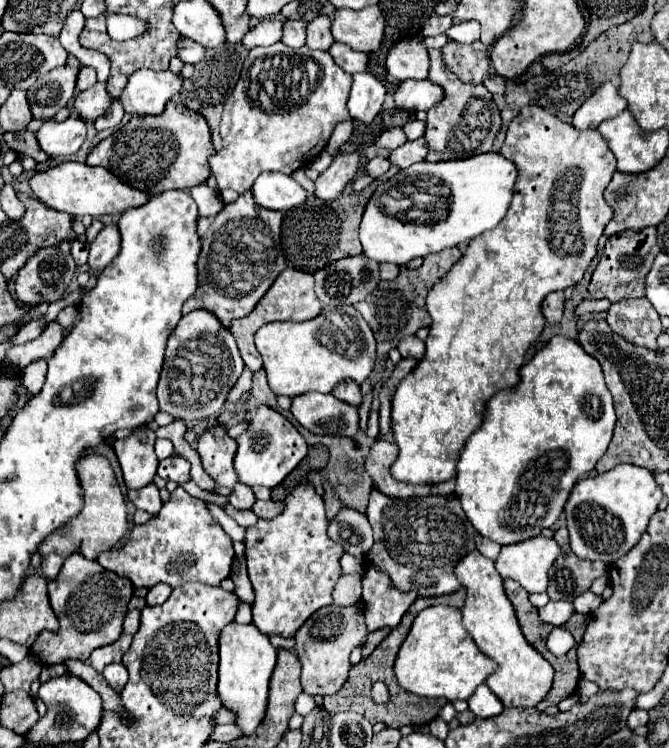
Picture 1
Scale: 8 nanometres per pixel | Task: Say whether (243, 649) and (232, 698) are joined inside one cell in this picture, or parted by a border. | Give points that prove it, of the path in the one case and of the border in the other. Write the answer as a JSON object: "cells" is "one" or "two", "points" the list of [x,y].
{"cells":"one","points":[[241,674]]}

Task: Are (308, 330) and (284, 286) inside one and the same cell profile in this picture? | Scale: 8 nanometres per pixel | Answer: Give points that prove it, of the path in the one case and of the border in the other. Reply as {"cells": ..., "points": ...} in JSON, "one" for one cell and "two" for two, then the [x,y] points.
{"cells":"two","points":[[257,350],[254,336],[263,325],[270,322],[311,321],[311,319],[315,319],[321,313],[324,306]]}

